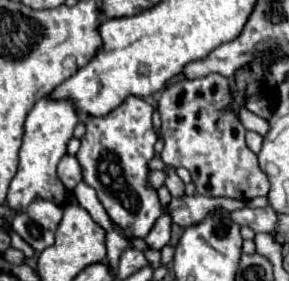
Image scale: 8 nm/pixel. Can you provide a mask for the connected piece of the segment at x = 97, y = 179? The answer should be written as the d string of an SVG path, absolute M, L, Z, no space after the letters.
M128 96L106 116L86 116L86 134L82 136L76 154L82 168L82 180L96 190L108 216L122 226L130 238L144 238L154 226L158 212L162 212L156 190L148 186L148 162L156 154L152 112L154 108L148 102L138 96Z

